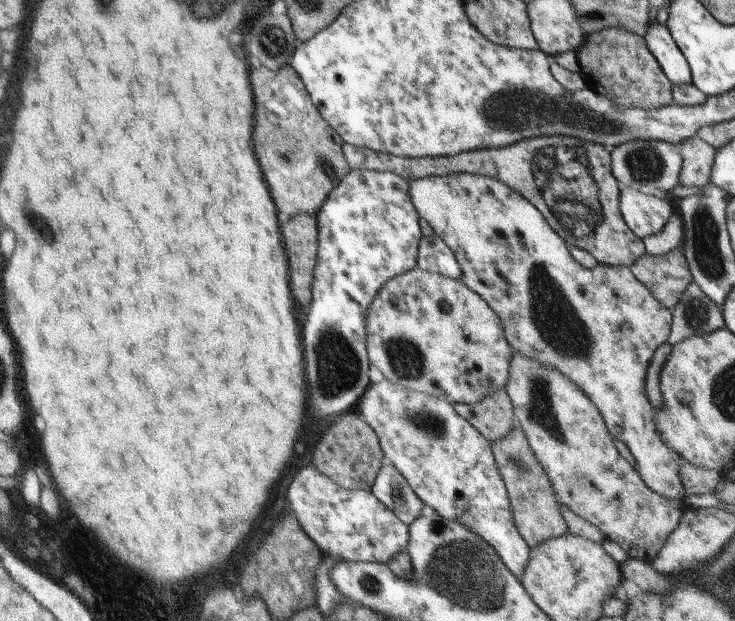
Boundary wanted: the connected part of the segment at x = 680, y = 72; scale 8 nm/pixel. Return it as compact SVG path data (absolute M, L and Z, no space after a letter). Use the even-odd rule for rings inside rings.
M652 18L641 32L647 49L656 57L663 73L674 85L686 85L691 82L691 70L687 58L674 42L667 25Z

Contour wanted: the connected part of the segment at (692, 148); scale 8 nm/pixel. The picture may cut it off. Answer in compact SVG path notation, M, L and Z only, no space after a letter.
M698 135L680 143L679 148L684 157L680 184L696 188L708 186L713 167L716 165L718 150Z

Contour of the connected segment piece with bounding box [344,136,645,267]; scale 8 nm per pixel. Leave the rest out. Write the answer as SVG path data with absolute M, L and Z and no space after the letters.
M536 137L501 149L466 151L449 157L409 159L344 144L351 170L391 172L407 181L470 173L498 178L531 202L550 228L561 235L568 248L584 249L600 265L629 267L645 254L641 237L636 236L621 213L621 185L612 171L611 151L604 145L572 137Z

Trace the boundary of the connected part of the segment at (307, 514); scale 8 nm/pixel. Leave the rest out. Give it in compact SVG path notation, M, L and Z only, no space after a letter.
M312 464L296 474L290 486L288 500L292 514L302 523L306 532L319 544L321 551L342 561L387 562L407 552L409 526L372 494L370 489L350 491L325 477Z

